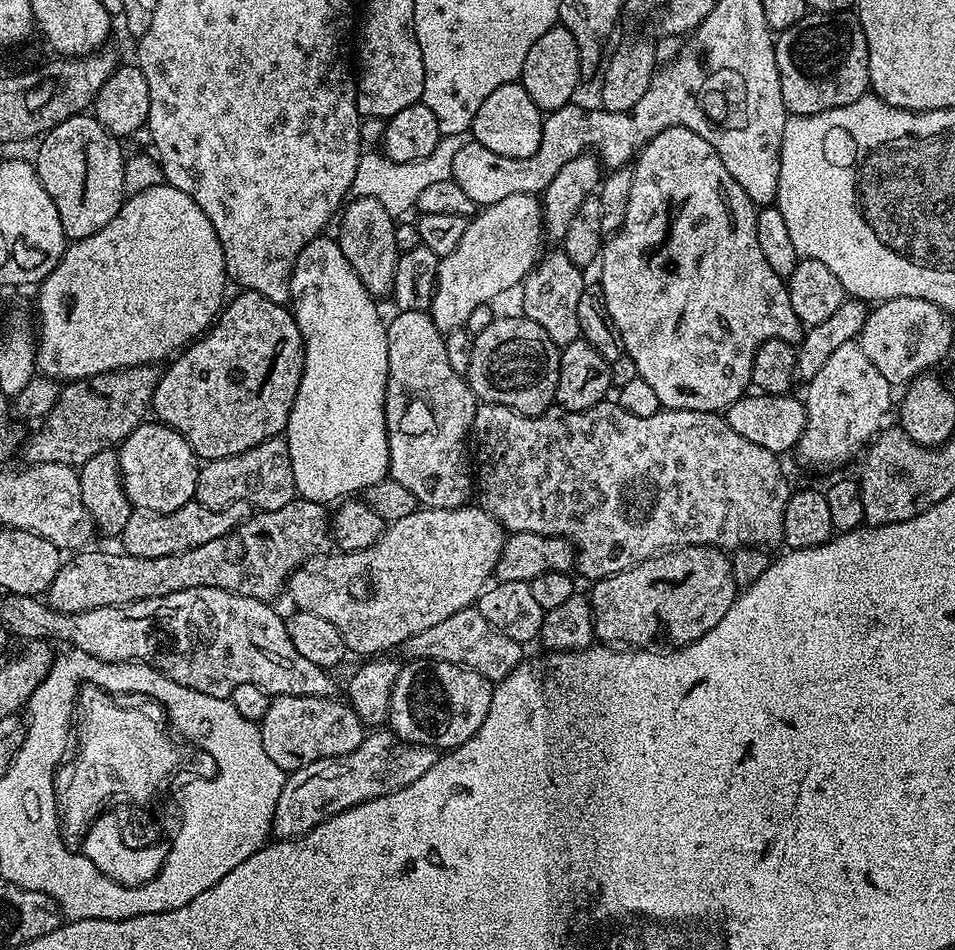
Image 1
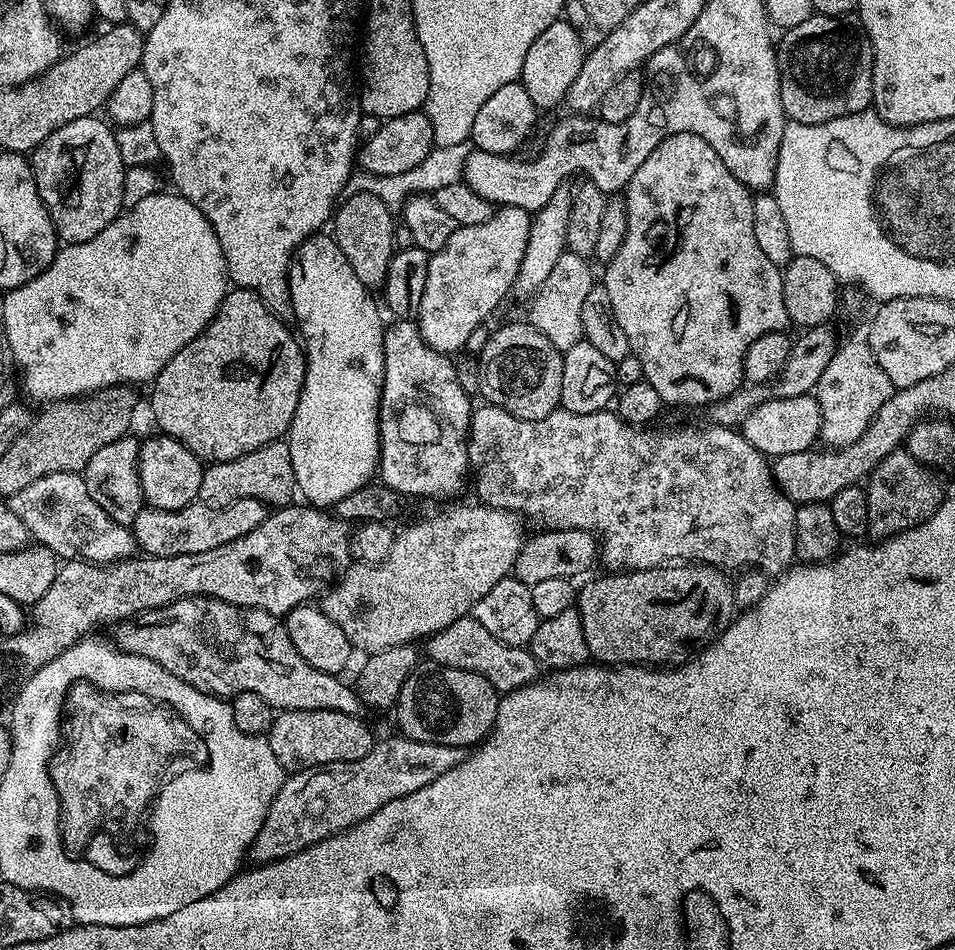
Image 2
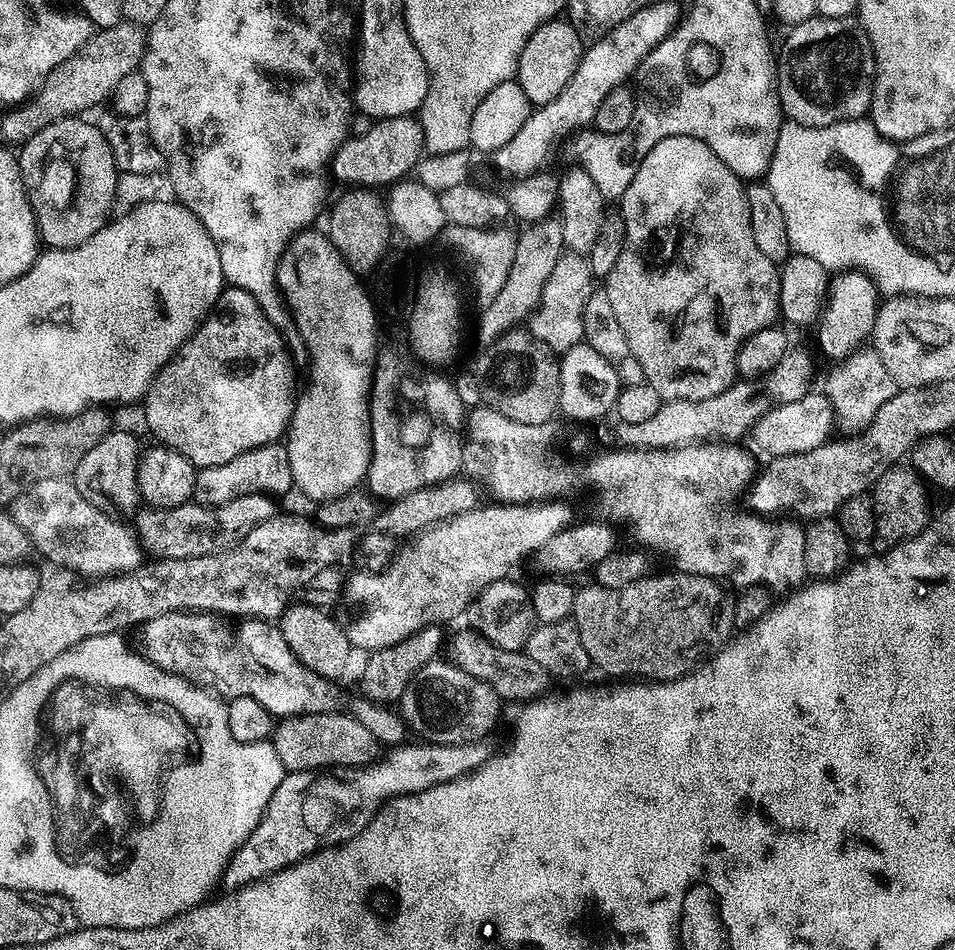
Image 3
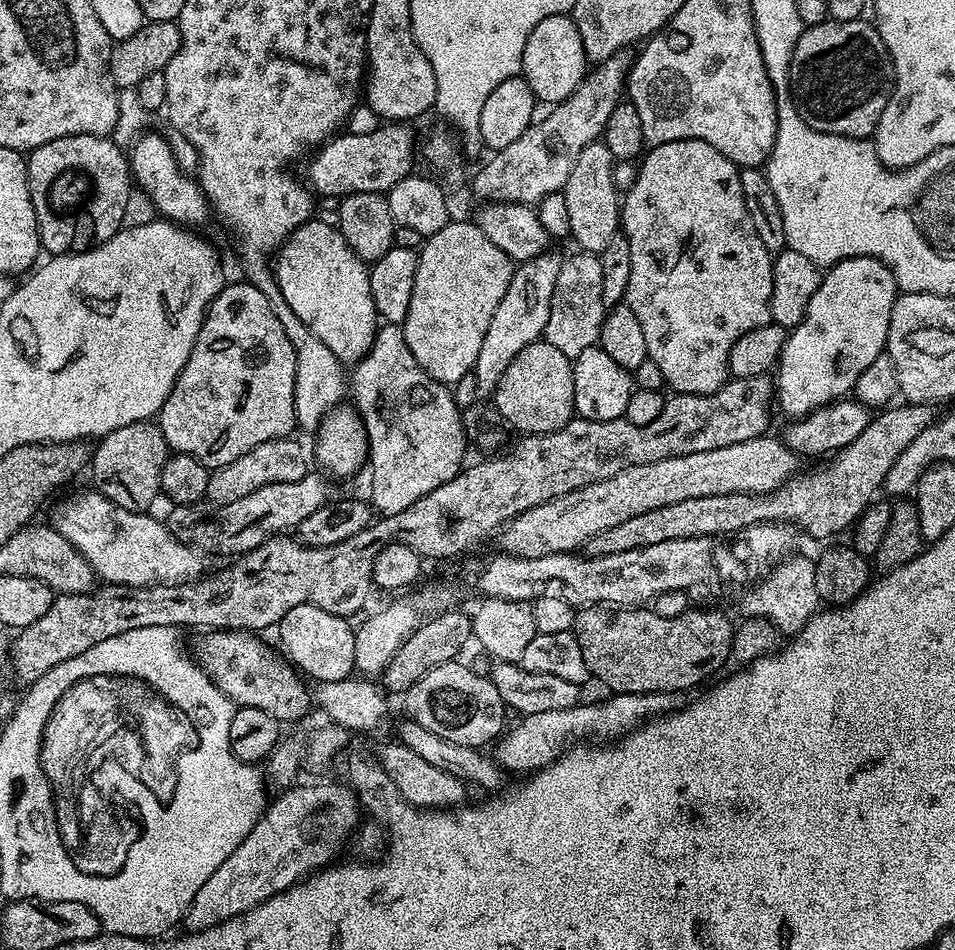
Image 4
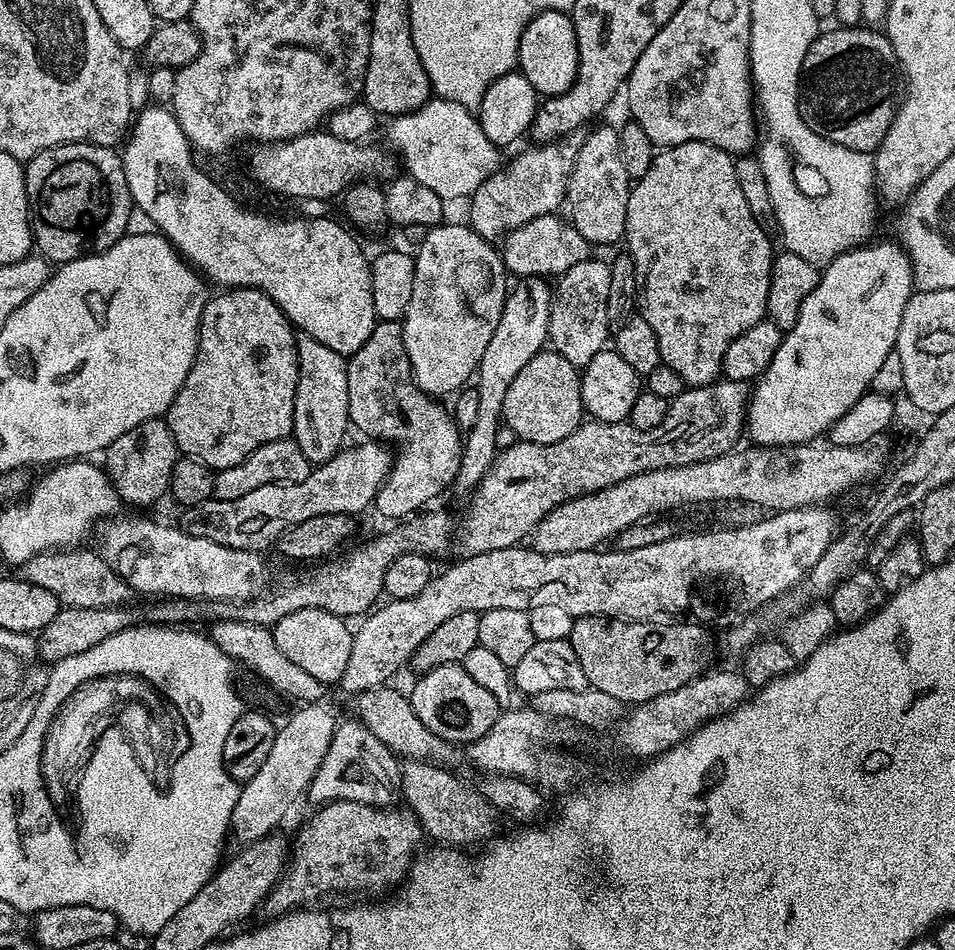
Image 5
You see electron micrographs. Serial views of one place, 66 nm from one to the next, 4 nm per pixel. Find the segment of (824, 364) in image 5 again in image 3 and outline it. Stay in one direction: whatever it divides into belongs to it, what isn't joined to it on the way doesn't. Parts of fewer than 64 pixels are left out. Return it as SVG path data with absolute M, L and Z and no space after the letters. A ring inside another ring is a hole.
M845 270L831 277L828 297L818 317L820 329L816 340L833 362L843 361L857 351L871 337L876 312L882 303L882 293L875 281L859 270Z

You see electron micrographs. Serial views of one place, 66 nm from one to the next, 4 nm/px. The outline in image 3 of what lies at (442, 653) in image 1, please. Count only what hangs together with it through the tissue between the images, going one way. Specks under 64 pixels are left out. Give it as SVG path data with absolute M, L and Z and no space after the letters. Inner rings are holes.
M467 630L460 632L456 637L451 637L450 648L452 644L451 663L457 664L466 674L474 674L474 678L485 680L489 686L496 691L496 695L501 701L524 700L523 702L532 702L537 698L543 697L544 692L550 683L550 677L534 658L530 658L527 652L515 652L514 650L502 650L502 646L494 646L481 632Z

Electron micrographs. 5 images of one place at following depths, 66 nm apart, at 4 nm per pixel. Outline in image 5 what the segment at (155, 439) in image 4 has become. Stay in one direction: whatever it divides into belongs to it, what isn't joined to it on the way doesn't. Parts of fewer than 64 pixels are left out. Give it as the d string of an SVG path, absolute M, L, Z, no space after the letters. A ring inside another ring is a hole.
M157 418L134 426L134 430L126 430L122 438L114 438L114 442L104 449L102 459L108 481L125 505L152 504L169 491L178 449L168 429L167 419Z

